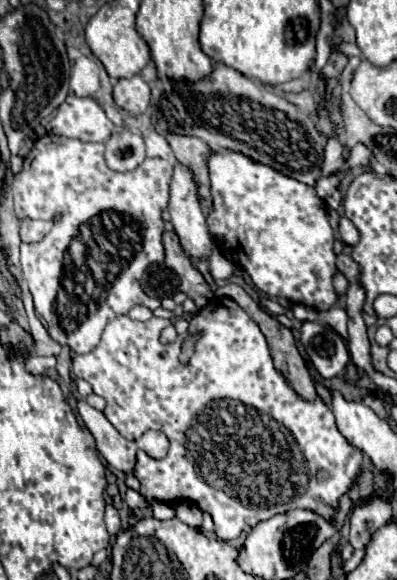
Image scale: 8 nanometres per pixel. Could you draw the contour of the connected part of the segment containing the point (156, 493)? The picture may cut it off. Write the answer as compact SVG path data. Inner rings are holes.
M216 297L190 321L188 335L199 333L200 339L186 365L178 359L186 337L178 337L168 345L159 341L167 322L169 320L155 316L140 322L132 321L128 315L120 315L106 325L96 349L88 355L74 355L72 359L74 375L86 379L94 387L94 393L106 399L104 415L120 435L126 439L140 439L144 431L158 429L170 439L170 451L160 461L150 463L150 457L144 451L138 451L134 471L142 485L140 493L164 503L194 501L202 511L210 513L214 531L218 539L224 541L232 541L256 523L290 509L312 509L330 519L338 497L350 489L354 477L360 473L362 451L352 447L340 435L328 405L320 397L304 401L288 385L286 377L274 367L268 345L260 343L264 337L260 335L260 327L236 301ZM280 423L292 431L300 449Z

